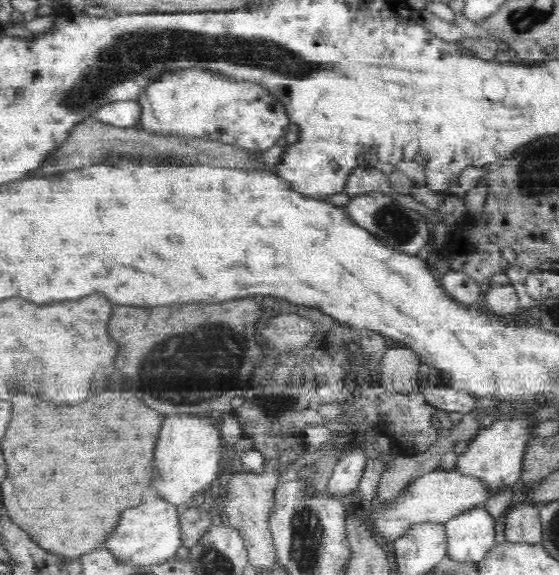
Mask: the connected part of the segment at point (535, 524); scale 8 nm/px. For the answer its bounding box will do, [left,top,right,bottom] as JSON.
[506,503,543,542]

